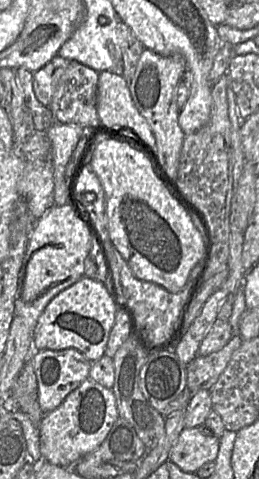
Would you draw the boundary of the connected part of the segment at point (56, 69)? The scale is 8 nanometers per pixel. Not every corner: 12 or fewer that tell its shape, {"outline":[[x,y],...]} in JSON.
{"outline":[[57,55],[33,73],[33,91],[50,106],[71,61]]}

